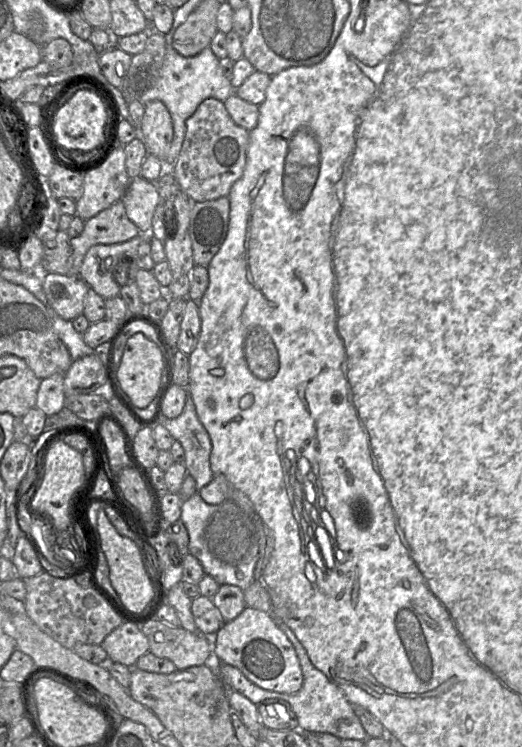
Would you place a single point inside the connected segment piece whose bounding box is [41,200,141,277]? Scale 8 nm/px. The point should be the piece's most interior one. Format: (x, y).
(110, 226)

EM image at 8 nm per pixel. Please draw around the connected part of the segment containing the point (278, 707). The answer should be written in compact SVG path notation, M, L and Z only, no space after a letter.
M270 698L256 705L264 727L275 730L299 730L297 716L285 700Z

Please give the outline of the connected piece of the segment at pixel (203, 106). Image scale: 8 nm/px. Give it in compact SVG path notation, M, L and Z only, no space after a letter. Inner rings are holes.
M205 99L186 120L184 141L171 174L179 188L194 202L227 197L232 185L242 176L249 132L229 116L222 101Z

